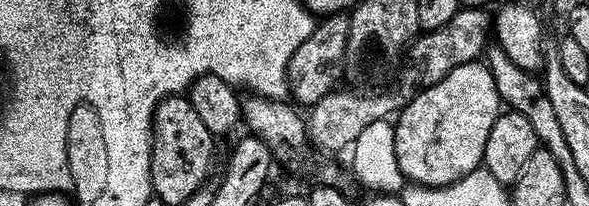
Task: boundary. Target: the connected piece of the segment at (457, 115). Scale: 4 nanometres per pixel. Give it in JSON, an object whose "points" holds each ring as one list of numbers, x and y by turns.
{"points":[[473,61,453,68,453,72,445,76,445,80,414,95,397,115,397,121,394,123,395,147,397,164,404,179,417,186,448,186,469,176,469,172,480,169,485,140,489,140,489,128,493,128,500,113,501,99,497,84,493,84,493,76,486,65]]}

